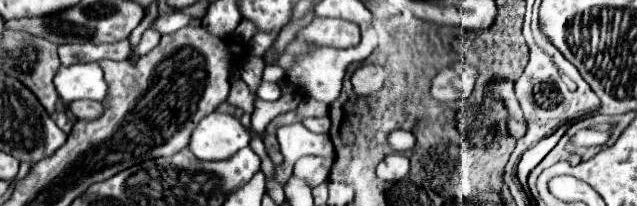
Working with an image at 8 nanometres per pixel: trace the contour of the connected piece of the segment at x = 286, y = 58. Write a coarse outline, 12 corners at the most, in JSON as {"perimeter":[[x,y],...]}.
{"perimeter":[[314,19],[280,57],[286,69],[306,43],[346,49],[360,43],[356,23]]}

